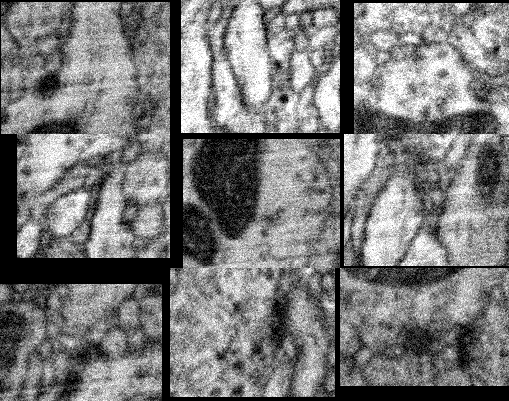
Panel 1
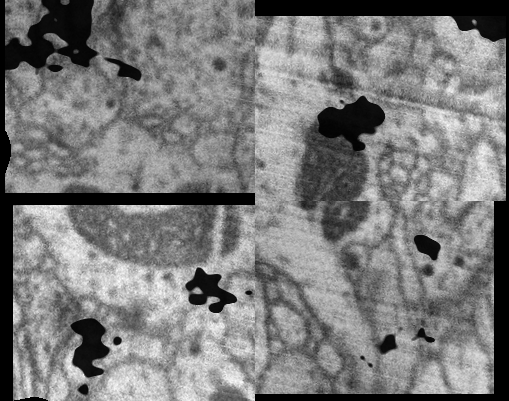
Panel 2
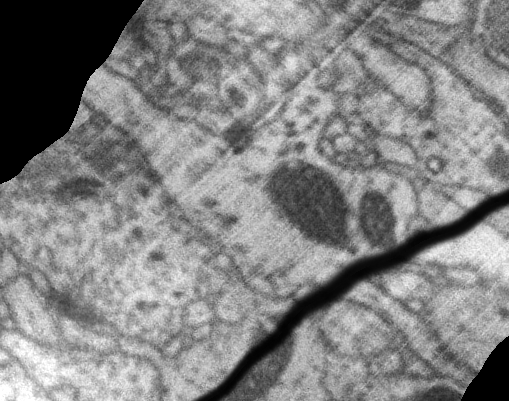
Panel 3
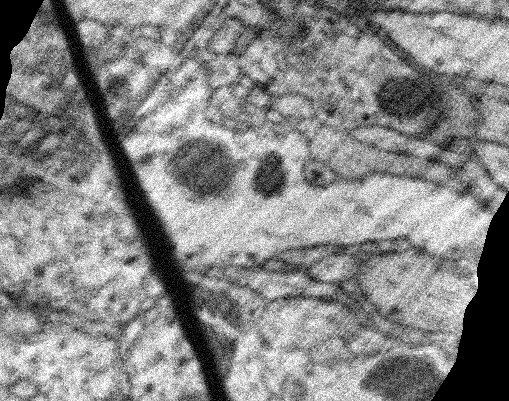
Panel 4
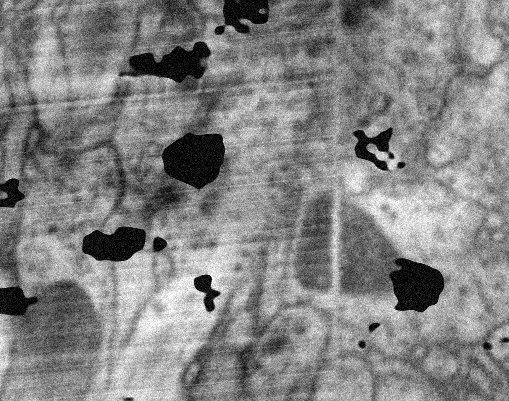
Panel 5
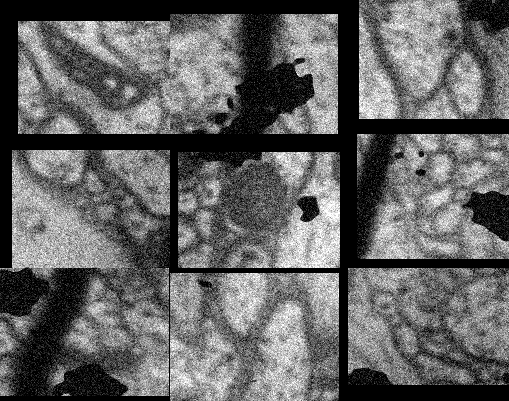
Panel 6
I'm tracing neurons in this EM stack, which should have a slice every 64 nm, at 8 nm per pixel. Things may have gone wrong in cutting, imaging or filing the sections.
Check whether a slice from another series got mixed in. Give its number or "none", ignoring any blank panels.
6

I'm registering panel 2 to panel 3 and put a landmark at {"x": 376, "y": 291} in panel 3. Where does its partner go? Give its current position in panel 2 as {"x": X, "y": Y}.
{"x": 263, "y": 297}

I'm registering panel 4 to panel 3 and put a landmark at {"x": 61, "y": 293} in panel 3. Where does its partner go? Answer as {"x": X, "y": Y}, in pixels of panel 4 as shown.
{"x": 16, "y": 291}

